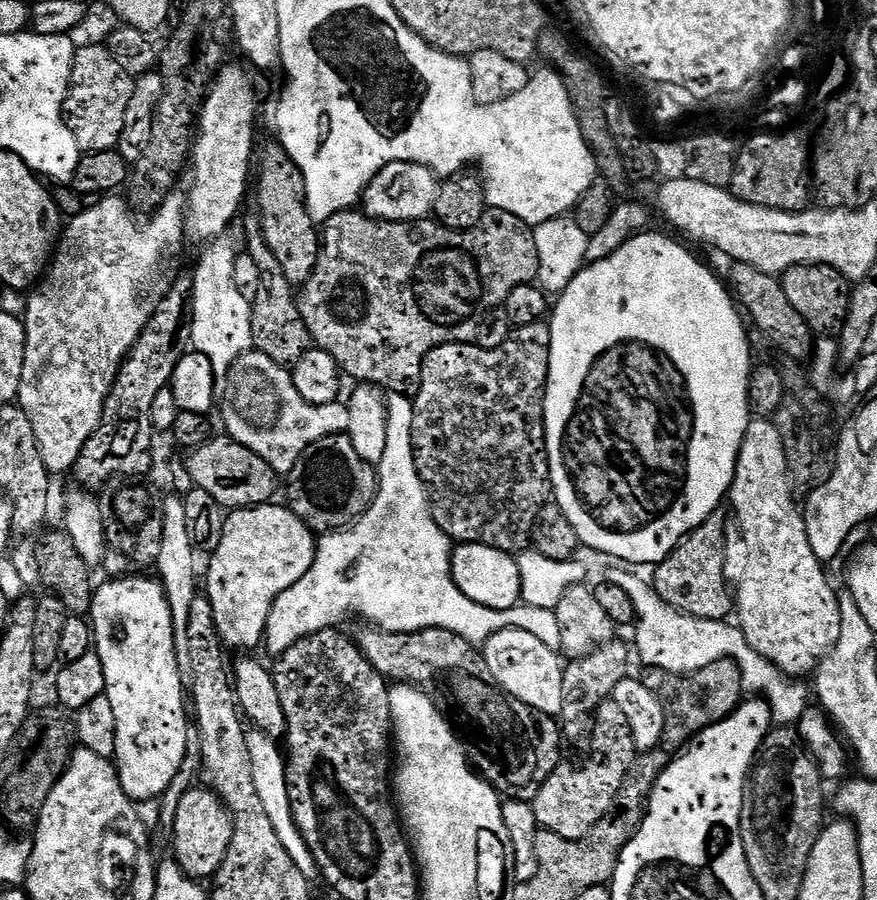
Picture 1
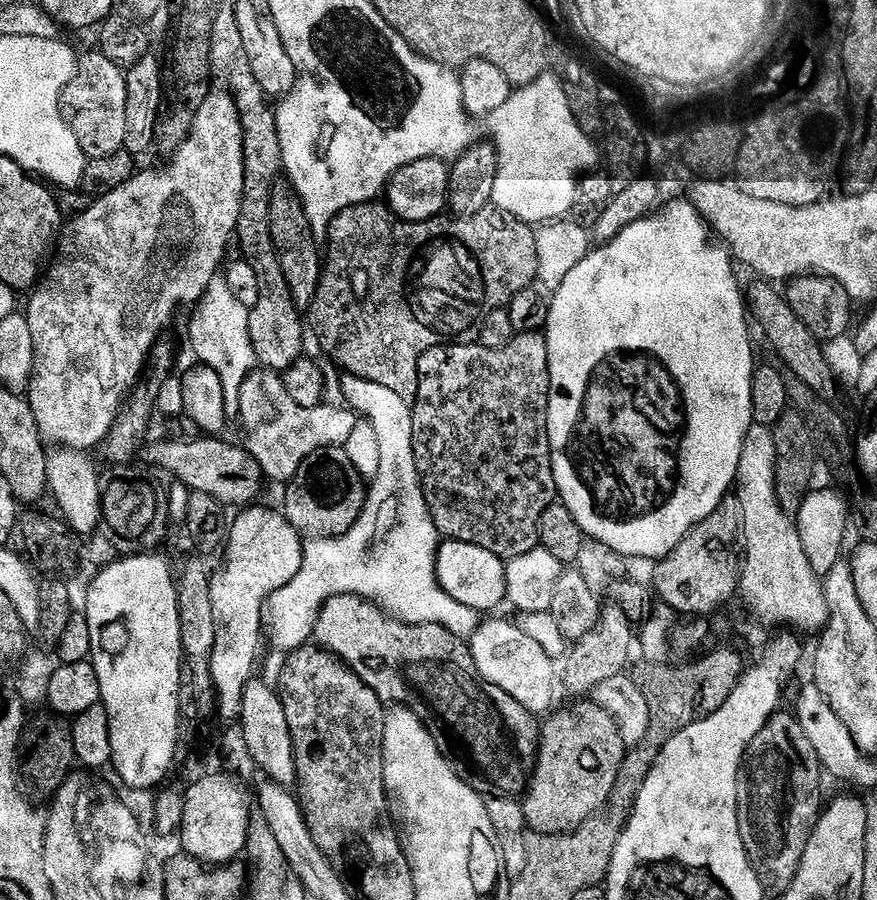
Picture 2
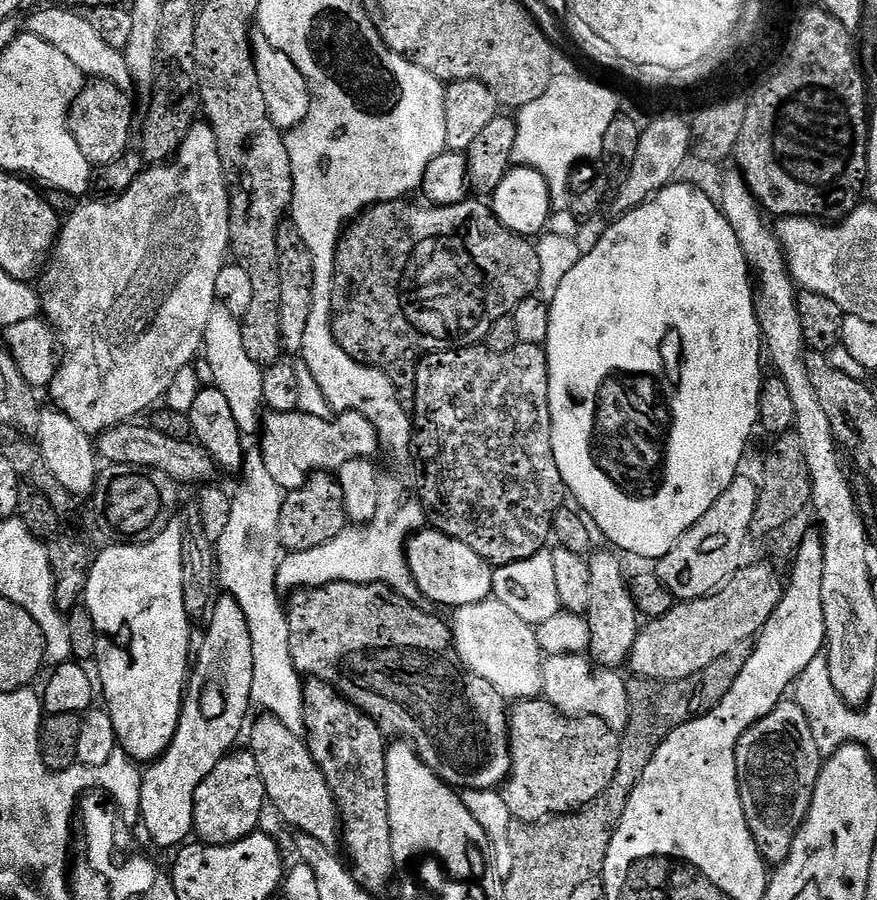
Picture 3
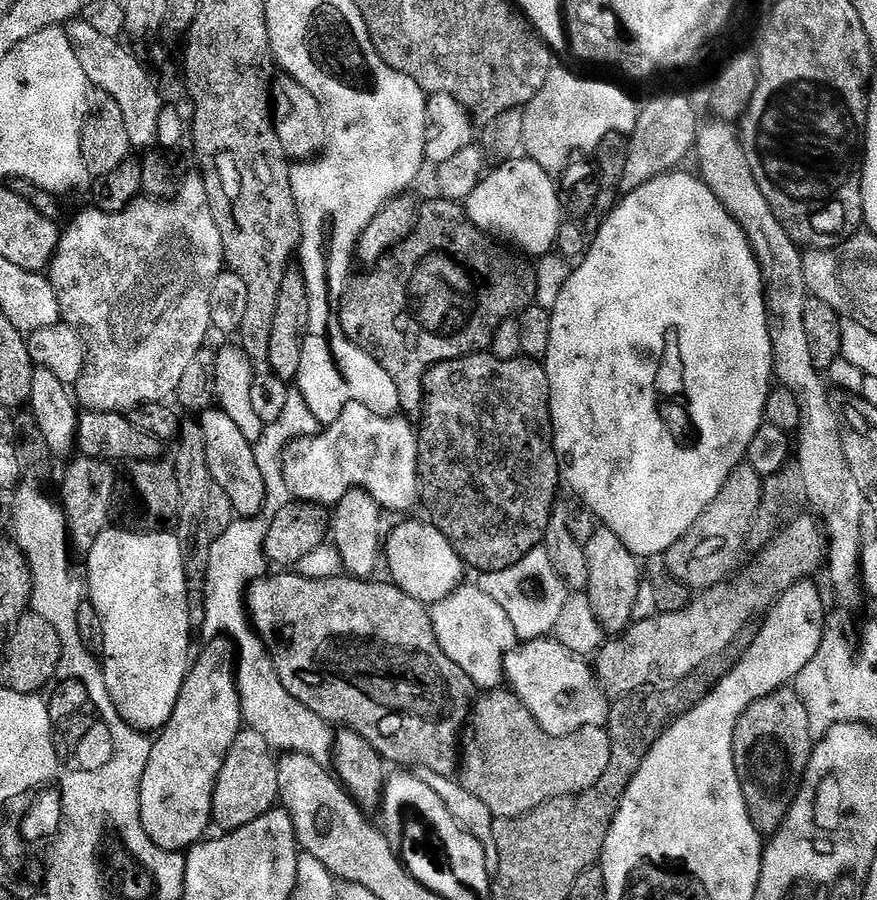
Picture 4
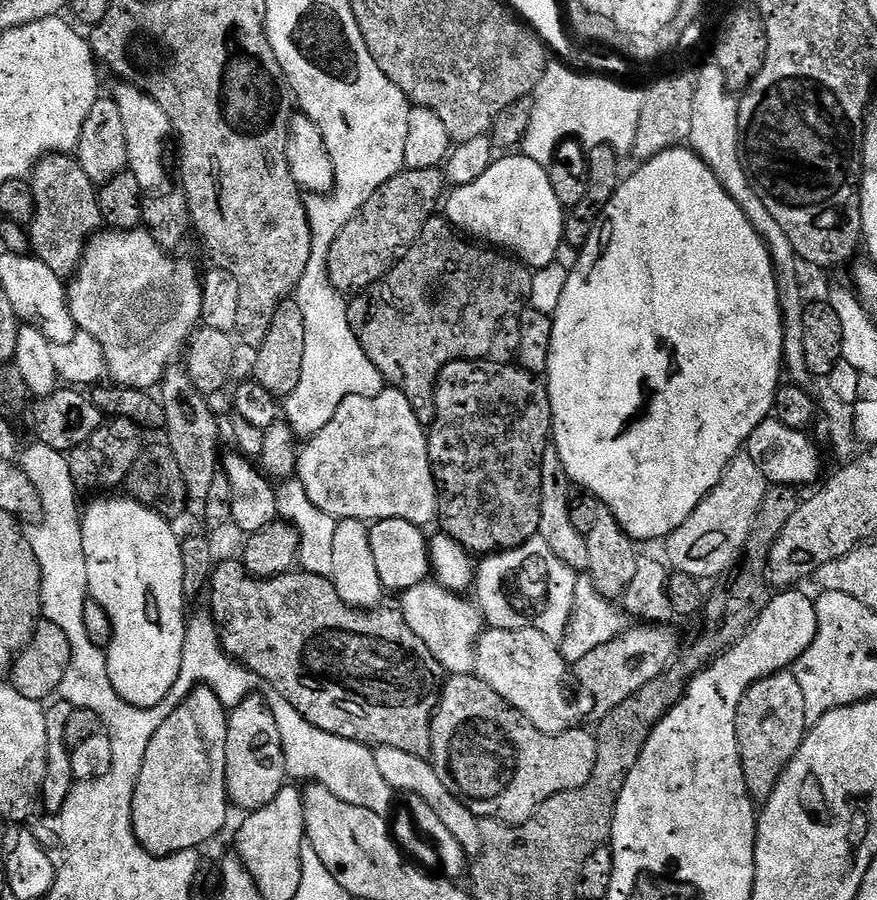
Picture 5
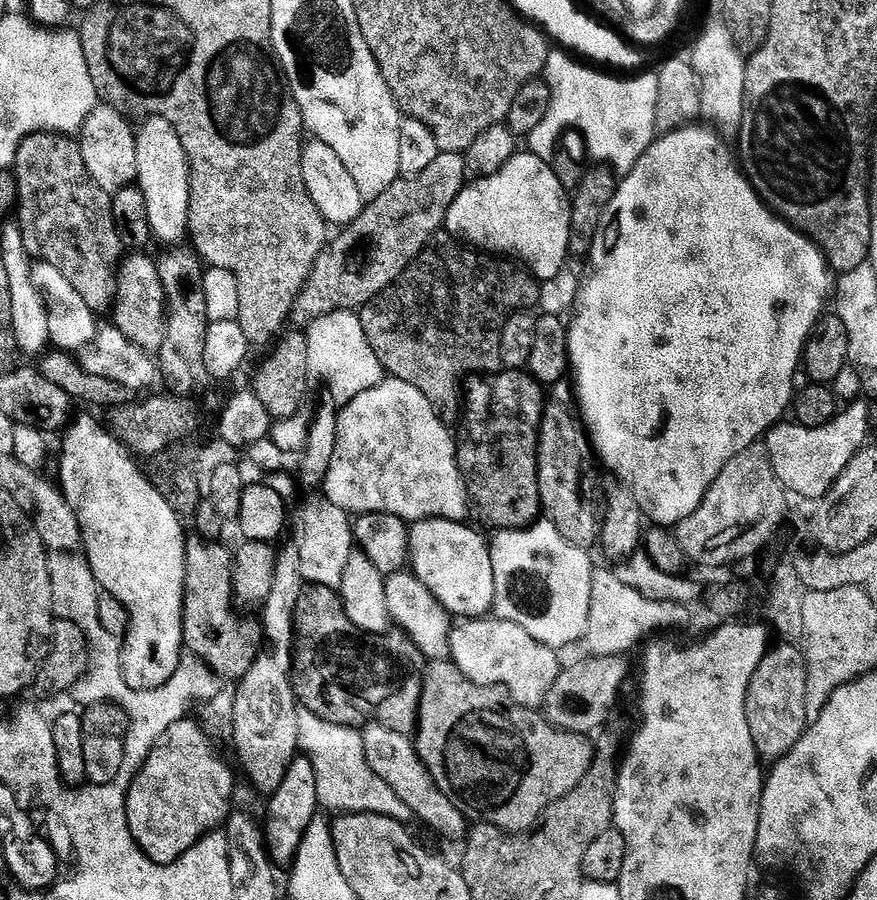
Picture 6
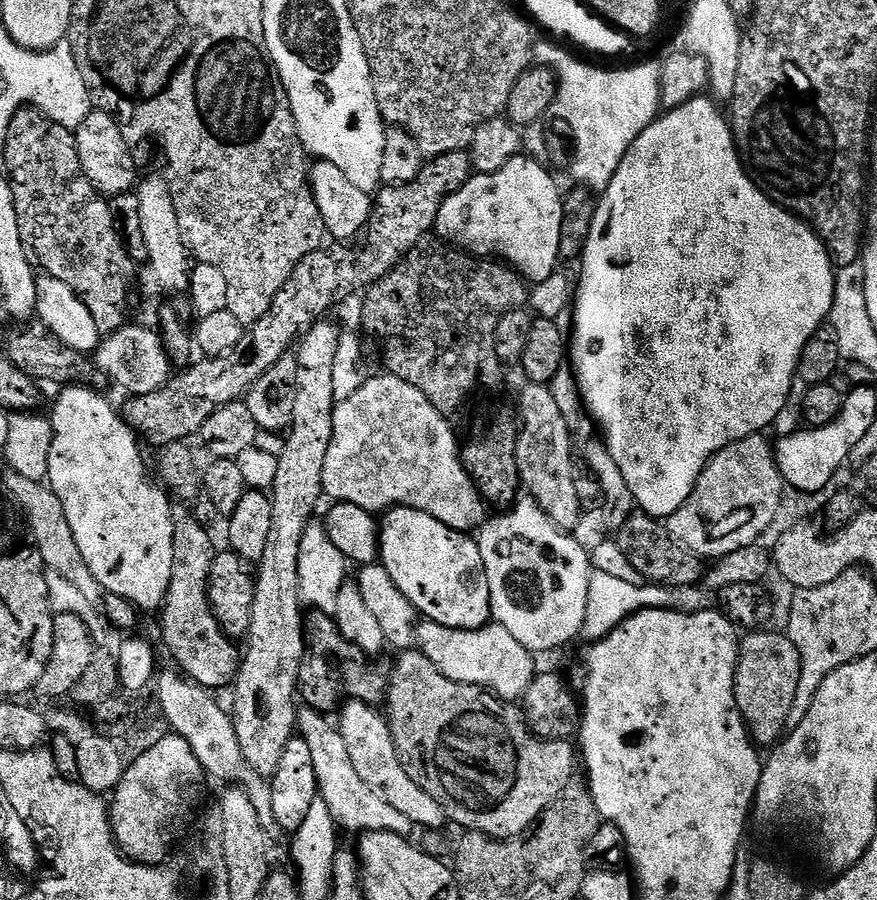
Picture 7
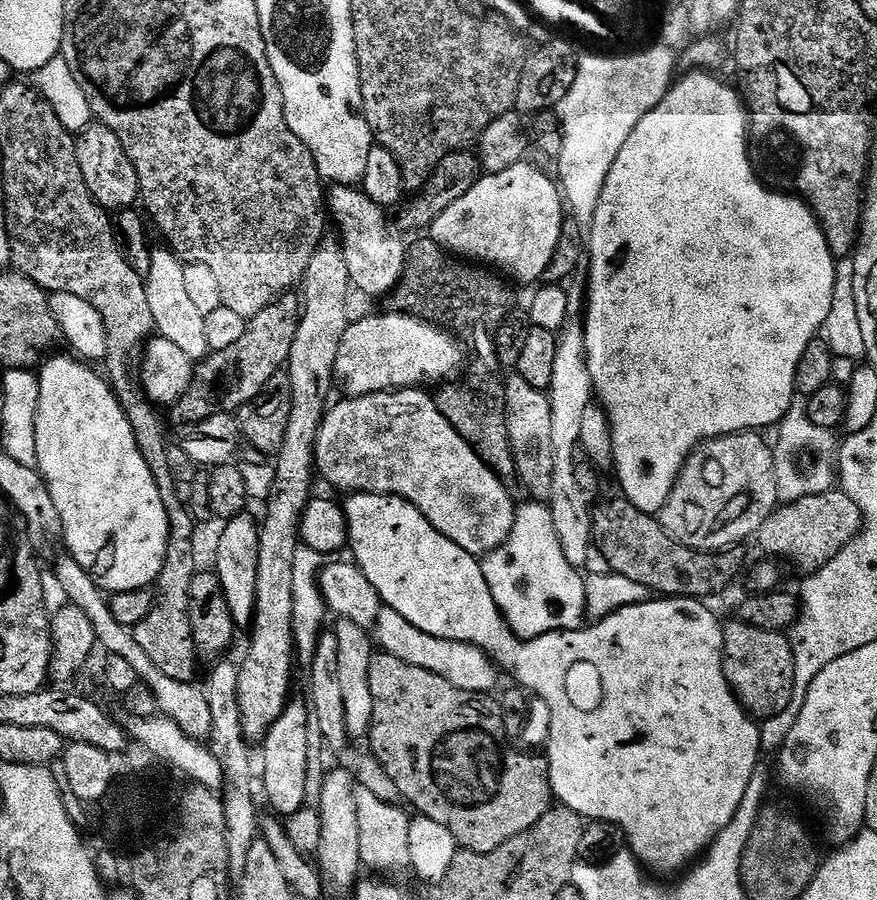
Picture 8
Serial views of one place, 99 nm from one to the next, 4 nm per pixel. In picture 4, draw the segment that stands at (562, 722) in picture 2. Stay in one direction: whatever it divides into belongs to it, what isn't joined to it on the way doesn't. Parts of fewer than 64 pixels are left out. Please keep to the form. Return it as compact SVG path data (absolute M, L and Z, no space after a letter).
M488 690L475 701L470 709L472 741L468 753L463 753L458 764L458 779L462 787L468 788L474 798L480 798L492 811L493 817L511 818L525 816L530 810L542 806L546 801L563 796L577 796L590 790L606 766L610 766L610 738L604 728L583 728L569 736L551 736L538 726L534 714L526 710L515 692L511 690Z

